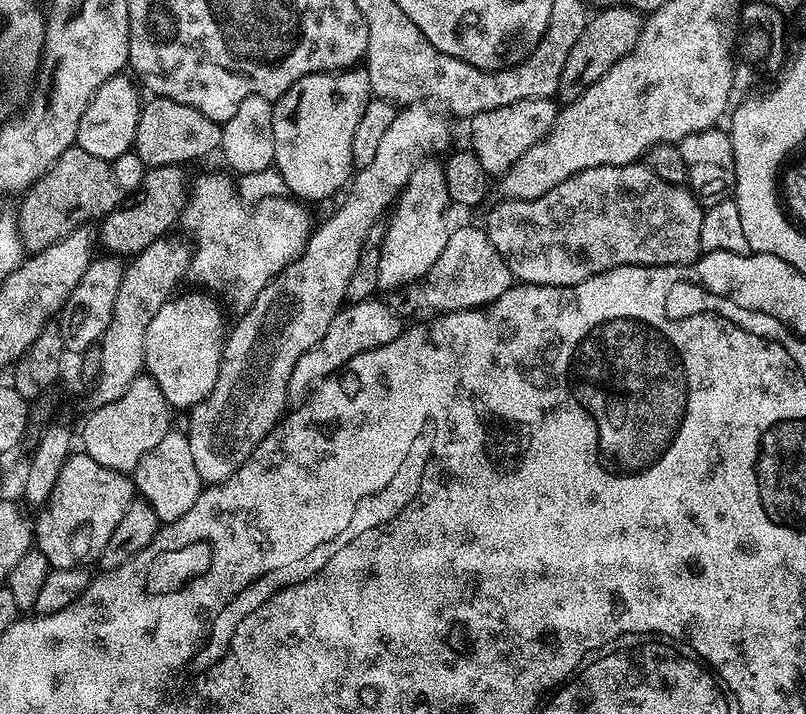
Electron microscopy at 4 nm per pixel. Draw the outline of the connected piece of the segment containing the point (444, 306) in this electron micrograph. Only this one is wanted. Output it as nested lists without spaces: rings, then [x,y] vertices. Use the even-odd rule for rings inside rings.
[[[464,224],[461,228],[453,227],[448,233],[446,247],[442,254],[438,254],[438,262],[430,266],[427,276],[422,281],[426,294],[426,305],[429,309],[437,308],[437,313],[461,312],[467,308],[482,308],[485,304],[494,302],[506,294],[506,290],[513,287],[512,271],[506,266],[502,254],[494,250],[494,242],[490,242],[487,231],[483,227],[475,228],[472,224]]]

